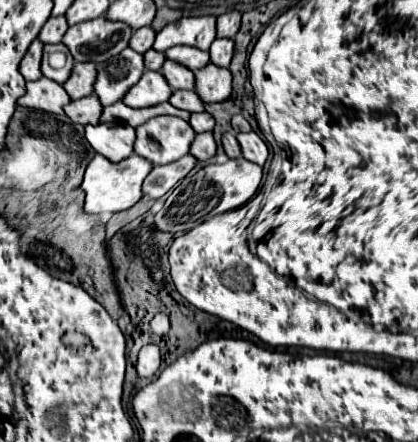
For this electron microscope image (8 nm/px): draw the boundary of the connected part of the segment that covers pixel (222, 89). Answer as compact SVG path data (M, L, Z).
M214 64L204 66L196 76L196 92L204 104L224 102L232 94L232 74L226 68L216 68Z

